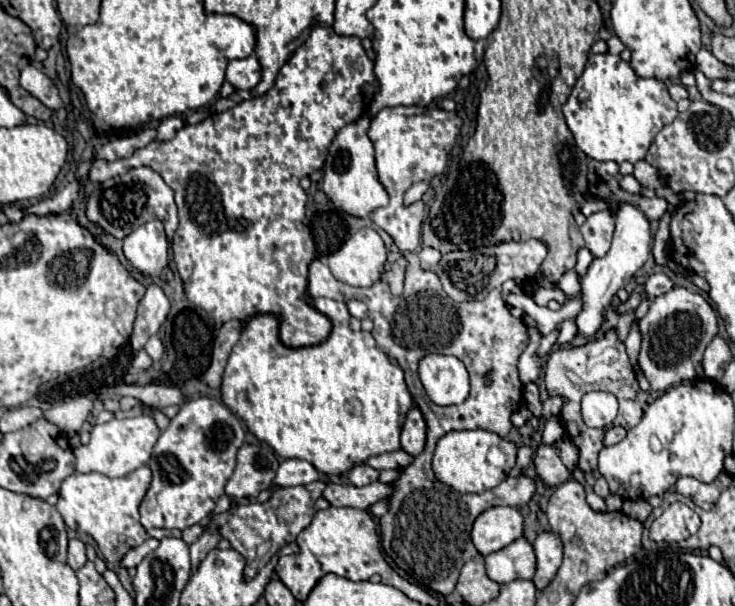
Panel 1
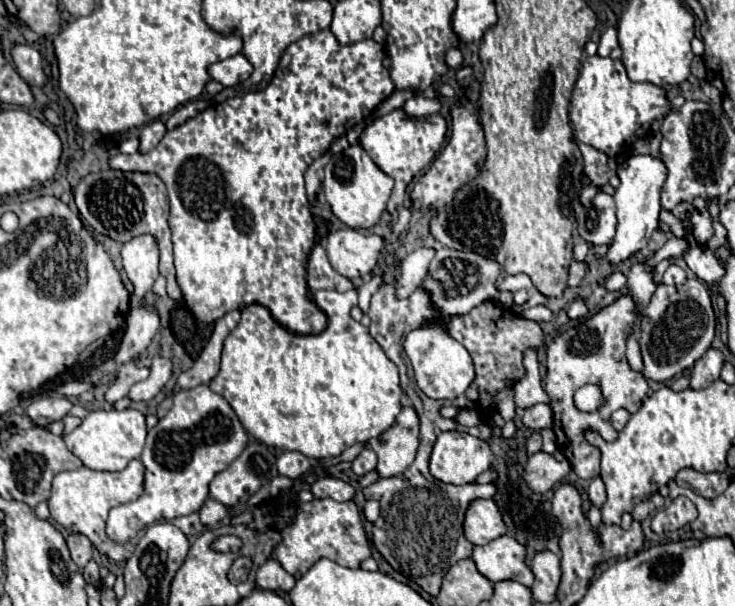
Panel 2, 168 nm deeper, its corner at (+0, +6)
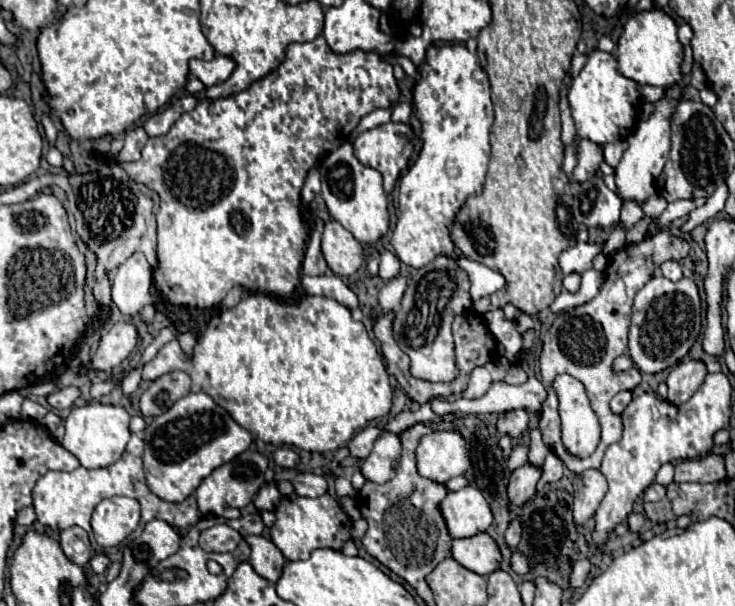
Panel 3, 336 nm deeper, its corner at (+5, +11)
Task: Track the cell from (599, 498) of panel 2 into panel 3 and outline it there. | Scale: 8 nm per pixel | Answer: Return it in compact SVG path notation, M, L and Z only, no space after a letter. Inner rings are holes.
M584 470L574 478L572 486L574 486L574 522L580 526L594 516L598 504L602 502L608 490L608 484L600 470Z

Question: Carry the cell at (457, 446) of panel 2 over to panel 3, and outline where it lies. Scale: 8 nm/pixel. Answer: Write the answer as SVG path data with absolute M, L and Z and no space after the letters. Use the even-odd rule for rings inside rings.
M430 432L418 442L416 464L420 476L442 484L470 466L466 442L458 432Z

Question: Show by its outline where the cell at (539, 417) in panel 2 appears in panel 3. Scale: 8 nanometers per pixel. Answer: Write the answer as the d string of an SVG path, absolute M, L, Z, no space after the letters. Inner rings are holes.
M510 410L498 418L496 428L502 434L508 434L512 438L520 438L528 430L528 422L530 422L530 416L526 410Z

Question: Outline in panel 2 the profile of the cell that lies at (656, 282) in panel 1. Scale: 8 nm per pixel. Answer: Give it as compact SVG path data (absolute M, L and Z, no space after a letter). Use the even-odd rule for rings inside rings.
M671 263L663 275L663 283L665 285L681 285L685 281L685 271L681 267L677 267L675 263Z

